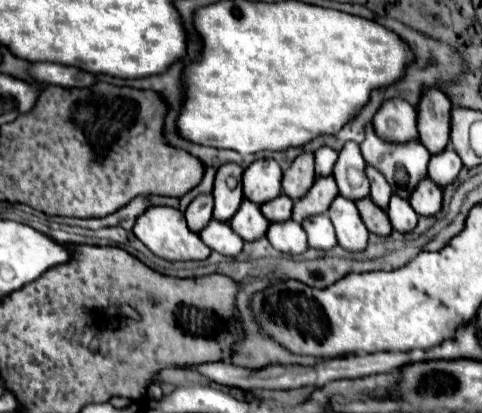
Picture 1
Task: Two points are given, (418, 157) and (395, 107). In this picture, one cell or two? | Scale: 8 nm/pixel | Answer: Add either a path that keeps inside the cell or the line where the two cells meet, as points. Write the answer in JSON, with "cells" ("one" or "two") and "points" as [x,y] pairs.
{"cells":"two","points":[[372,123],[374,125],[376,134],[378,134],[380,138],[383,138],[388,142],[406,143],[410,140],[418,139]]}

